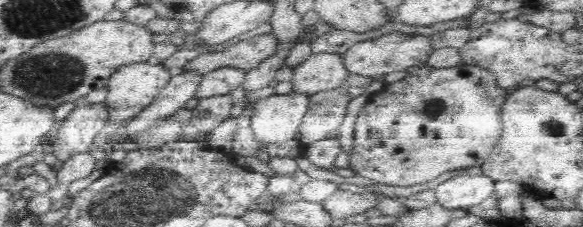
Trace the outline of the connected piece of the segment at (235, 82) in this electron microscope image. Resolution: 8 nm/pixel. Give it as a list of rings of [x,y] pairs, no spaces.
[[[232,68],[218,69],[203,74],[198,82],[198,88],[194,92],[194,98],[202,100],[220,94],[228,94],[245,80],[245,74]]]

